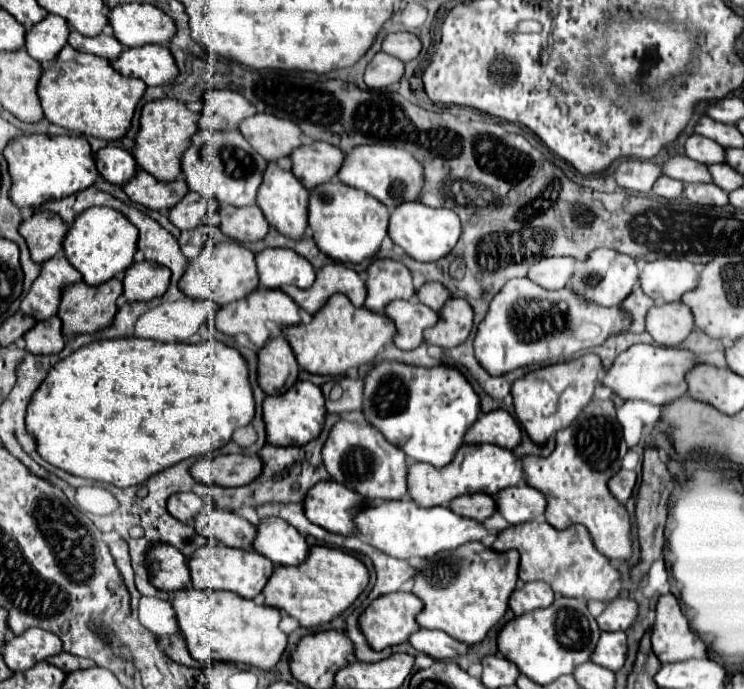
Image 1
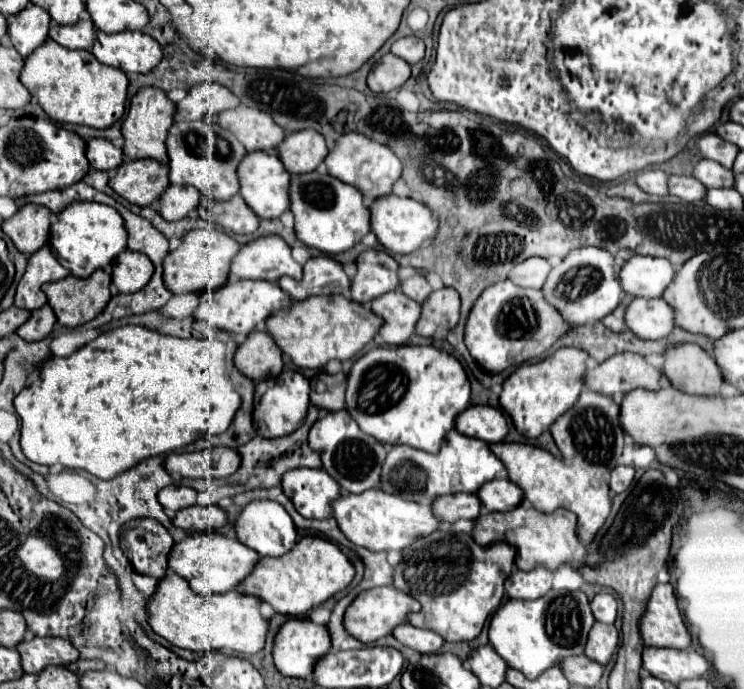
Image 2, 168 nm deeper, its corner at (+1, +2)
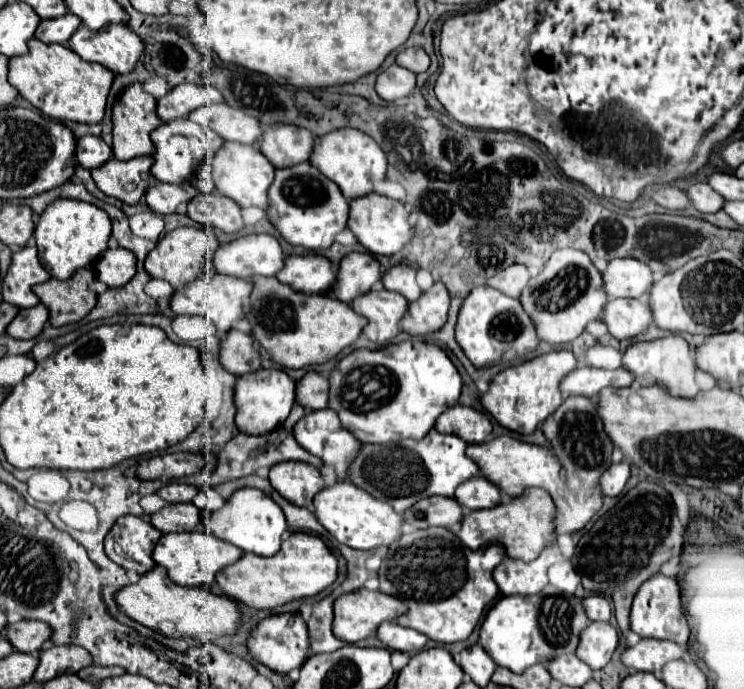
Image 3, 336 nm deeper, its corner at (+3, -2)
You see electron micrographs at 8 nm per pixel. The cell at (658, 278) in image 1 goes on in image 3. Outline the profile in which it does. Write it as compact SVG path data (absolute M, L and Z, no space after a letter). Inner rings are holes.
M612 259L602 271L608 297L646 297L654 275L650 267L638 259Z

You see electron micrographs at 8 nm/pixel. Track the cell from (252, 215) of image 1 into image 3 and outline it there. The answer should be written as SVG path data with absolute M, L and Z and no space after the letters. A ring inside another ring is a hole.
M198 193L188 203L188 217L196 223L222 229L224 233L236 233L244 227L240 207L232 199L218 193Z

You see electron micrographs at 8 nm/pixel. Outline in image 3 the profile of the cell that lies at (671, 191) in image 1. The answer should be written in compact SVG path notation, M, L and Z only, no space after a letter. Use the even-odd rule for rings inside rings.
M696 183L688 189L688 195L692 199L692 205L702 213L718 213L722 211L724 197L718 195L708 183Z

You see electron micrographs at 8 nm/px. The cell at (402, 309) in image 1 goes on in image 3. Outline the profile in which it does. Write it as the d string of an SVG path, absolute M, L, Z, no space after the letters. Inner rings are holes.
M370 289L366 295L358 295L350 305L368 319L362 333L366 333L370 341L384 345L402 331L400 319L408 307L408 301L402 295L386 289Z

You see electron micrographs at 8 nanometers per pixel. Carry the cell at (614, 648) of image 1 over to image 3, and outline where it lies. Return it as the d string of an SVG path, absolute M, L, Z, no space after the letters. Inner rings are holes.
M590 621L582 629L576 655L592 669L602 669L608 665L612 653L616 651L616 645L618 645L618 633L610 623Z

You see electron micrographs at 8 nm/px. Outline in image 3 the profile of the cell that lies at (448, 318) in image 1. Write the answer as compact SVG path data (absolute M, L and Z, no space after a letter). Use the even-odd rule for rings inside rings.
M436 281L408 305L410 309L402 317L402 329L410 335L428 335L432 331L438 331L446 323L450 297L444 283Z

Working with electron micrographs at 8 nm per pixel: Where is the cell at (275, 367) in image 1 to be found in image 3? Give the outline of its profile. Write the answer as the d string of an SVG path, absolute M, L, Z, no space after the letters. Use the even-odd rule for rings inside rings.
M230 329L220 341L220 365L232 375L244 375L260 369L260 355L252 347L248 333Z

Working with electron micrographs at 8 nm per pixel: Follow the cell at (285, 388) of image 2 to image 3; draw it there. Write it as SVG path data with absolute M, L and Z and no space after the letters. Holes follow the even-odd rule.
M258 369L252 371L250 375L236 377L236 385L234 385L236 427L248 435L266 435L266 431L274 431L274 427L278 427L278 423L282 423L282 419L286 419L286 415L290 413L294 405L294 397L296 397L296 383L280 369Z

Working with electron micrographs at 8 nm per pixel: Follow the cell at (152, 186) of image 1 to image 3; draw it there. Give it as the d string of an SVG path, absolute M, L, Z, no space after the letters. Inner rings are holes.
M110 157L102 167L92 171L92 179L102 193L136 205L146 189L156 183L154 175L150 175L150 167L152 157L134 157L130 161Z

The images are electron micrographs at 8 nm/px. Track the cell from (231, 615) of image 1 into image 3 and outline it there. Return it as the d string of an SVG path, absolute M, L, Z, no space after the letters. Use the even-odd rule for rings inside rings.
M154 567L150 569L146 575L140 575L140 579L136 583L128 583L124 587L120 587L116 593L114 593L114 599L118 603L118 607L134 621L150 627L152 631L158 631L166 637L196 637L196 639L202 639L202 637L222 637L222 635L232 635L234 629L238 627L238 621L240 621L240 611L236 607L234 601L230 601L228 597L224 595L216 595L208 589L200 589L200 587L182 587L182 585L176 585L164 567Z

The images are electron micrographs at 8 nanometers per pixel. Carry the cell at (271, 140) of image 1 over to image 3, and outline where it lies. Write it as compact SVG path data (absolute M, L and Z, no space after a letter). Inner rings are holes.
M210 103L188 115L188 119L200 123L202 127L210 127L226 141L238 141L252 145L258 135L262 135L258 119L246 115L240 109L230 107L228 103Z

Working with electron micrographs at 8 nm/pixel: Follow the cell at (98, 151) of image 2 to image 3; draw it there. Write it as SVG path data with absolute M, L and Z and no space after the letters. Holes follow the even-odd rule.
M84 135L76 141L76 159L86 169L96 169L112 157L112 149L94 135Z

